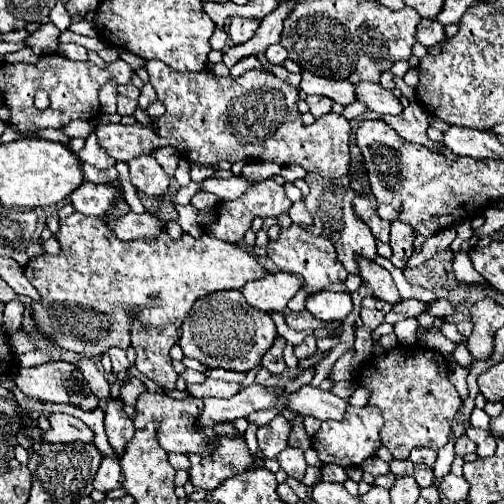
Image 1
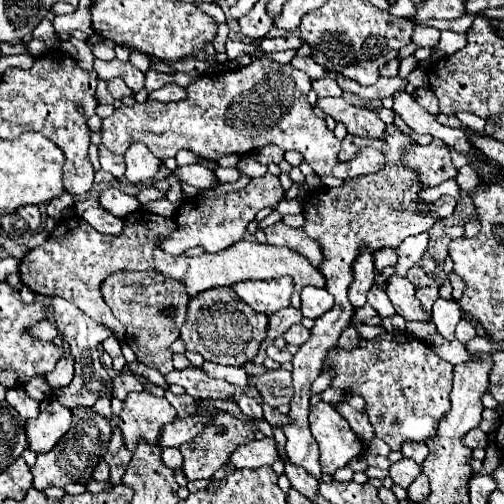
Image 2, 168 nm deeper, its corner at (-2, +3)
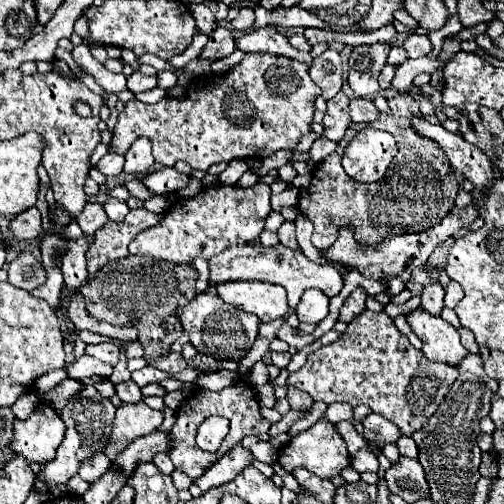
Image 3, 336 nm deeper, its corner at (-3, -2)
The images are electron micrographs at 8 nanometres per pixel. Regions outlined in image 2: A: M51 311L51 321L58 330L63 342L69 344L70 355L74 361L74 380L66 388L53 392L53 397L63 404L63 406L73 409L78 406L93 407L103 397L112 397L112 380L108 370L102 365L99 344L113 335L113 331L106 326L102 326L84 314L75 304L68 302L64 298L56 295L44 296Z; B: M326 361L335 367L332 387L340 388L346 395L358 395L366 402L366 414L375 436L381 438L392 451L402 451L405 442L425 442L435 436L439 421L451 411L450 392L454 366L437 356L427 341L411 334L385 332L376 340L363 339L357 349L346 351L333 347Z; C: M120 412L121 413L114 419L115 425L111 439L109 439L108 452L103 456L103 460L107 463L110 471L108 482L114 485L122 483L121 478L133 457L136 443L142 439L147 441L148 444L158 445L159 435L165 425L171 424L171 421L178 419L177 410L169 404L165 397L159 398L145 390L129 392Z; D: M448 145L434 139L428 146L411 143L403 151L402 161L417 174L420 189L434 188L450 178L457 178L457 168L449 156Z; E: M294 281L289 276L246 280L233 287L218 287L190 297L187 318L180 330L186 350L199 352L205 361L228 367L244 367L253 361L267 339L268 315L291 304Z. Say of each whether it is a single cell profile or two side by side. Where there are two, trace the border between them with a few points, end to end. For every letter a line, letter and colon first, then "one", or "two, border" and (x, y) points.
A: one
B: one
C: two, border (115, 423), (122, 434), (123, 442), (132, 451)
D: one
E: two, border (232, 287), (231, 289), (240, 299), (257, 311), (268, 314)

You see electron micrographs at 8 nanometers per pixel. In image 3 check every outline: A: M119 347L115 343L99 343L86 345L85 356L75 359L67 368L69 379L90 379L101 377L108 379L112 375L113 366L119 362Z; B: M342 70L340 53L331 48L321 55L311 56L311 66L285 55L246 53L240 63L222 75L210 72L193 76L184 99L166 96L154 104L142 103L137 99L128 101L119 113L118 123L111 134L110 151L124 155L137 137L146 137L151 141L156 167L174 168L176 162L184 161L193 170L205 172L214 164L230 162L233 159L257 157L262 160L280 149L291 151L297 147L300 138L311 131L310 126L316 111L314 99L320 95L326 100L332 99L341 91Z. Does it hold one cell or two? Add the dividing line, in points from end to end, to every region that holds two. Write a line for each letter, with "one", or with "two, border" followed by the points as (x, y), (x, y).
A: two, border (85, 356), (91, 355), (113, 365)
B: two, border (309, 66), (309, 77), (320, 89), (321, 94)

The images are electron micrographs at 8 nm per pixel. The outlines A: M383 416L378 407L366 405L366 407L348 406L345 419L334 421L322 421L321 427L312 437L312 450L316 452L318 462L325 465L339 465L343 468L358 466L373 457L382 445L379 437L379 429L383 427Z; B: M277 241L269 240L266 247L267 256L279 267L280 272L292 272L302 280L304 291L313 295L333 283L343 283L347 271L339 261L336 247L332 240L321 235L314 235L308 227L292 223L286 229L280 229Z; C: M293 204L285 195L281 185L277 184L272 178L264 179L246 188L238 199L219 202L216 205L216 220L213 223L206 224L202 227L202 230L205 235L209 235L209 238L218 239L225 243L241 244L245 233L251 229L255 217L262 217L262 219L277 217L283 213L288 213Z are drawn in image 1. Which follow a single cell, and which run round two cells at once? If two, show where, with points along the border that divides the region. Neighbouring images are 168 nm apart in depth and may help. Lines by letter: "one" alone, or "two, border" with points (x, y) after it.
A: one
B: one
C: one

